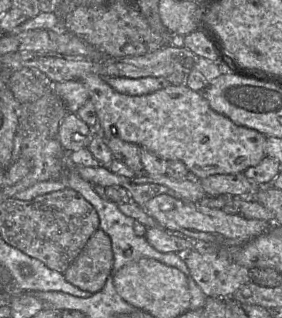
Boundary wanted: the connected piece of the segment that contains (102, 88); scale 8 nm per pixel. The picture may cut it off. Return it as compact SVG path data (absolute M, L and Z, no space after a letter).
M89 74L80 81L89 92L97 115L97 130L106 139L119 139L145 148L165 161L181 161L187 167L190 176L204 179L212 175L244 173L250 167L258 165L266 157L266 139L263 134L235 125L227 117L213 111L201 92L190 90L184 85L169 85L154 93L131 96L116 92L98 74Z

